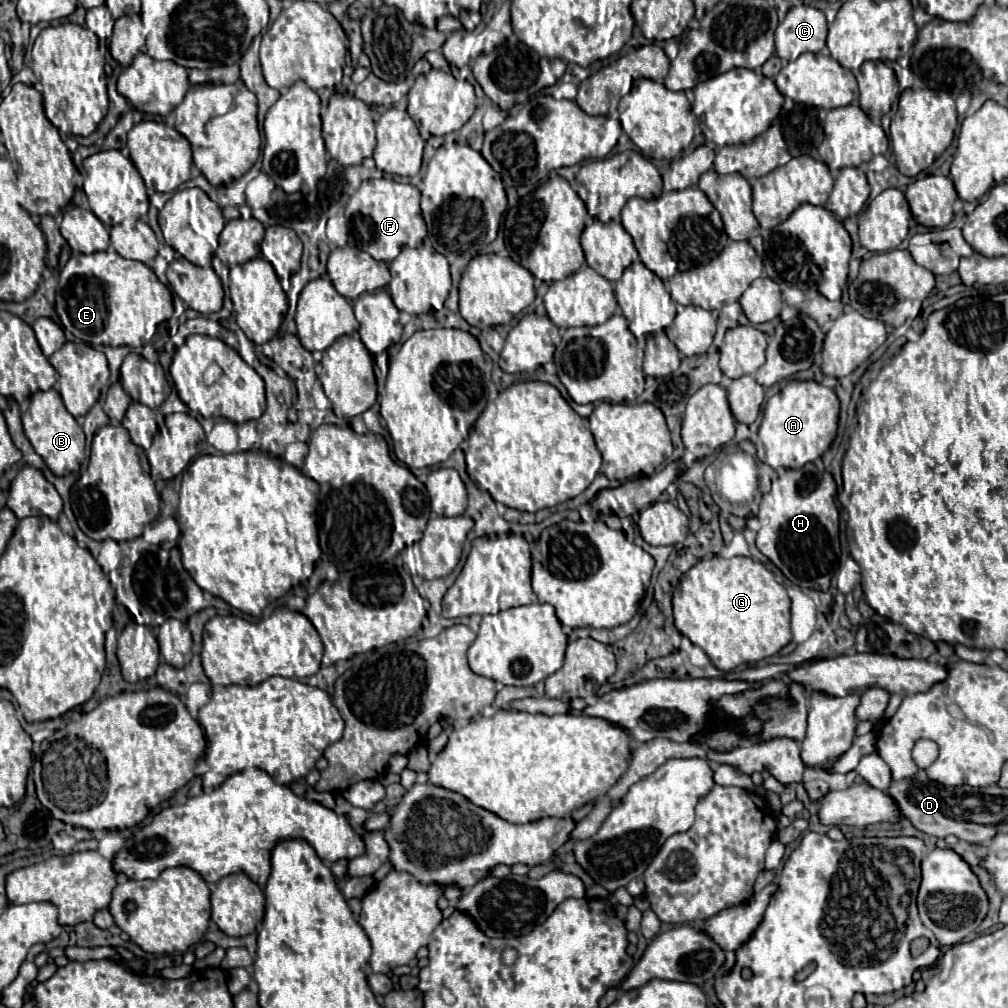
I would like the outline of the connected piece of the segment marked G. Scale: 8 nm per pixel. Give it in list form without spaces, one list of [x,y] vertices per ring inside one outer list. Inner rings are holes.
[[[713,556],[709,560],[699,560],[683,576],[673,592],[673,616],[675,628],[687,636],[695,646],[703,648],[709,660],[721,670],[731,672],[739,666],[755,664],[763,658],[777,654],[785,644],[791,642],[791,612],[789,612],[787,590],[775,580],[775,576],[761,564],[745,556],[721,558]]]

